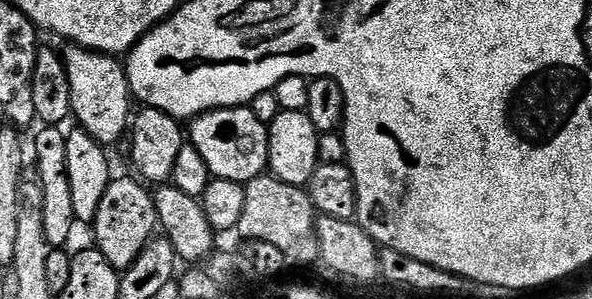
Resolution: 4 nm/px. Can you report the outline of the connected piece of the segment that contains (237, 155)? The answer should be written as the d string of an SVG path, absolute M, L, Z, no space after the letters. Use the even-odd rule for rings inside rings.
M247 107L213 109L192 118L187 129L188 140L203 155L210 174L216 179L248 183L269 168L269 130Z

